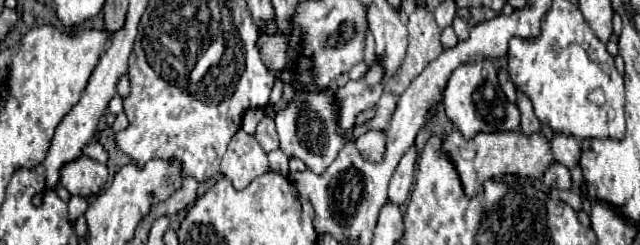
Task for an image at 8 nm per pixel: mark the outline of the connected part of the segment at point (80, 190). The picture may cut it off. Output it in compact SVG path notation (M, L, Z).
M80 157L70 161L60 171L60 185L64 185L72 195L92 197L98 195L108 179L108 167L90 159Z

